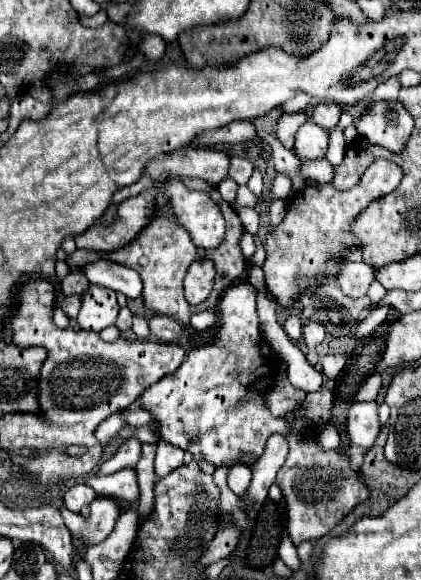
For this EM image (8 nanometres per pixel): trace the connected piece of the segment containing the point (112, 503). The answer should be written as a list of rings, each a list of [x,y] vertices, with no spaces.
[[[99,497],[91,503],[91,517],[83,519],[77,513],[71,513],[69,509],[61,509],[61,515],[65,519],[65,525],[73,533],[73,537],[79,537],[87,545],[101,543],[109,537],[113,531],[117,517],[121,515],[121,505],[115,499]]]

